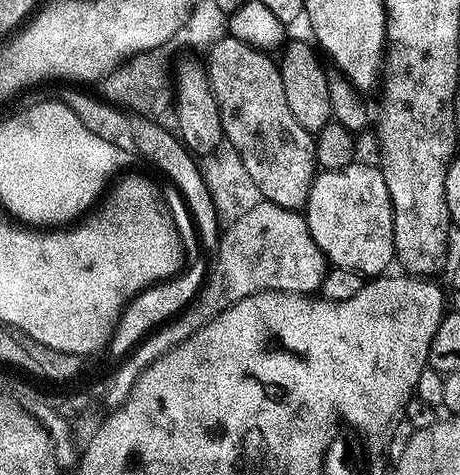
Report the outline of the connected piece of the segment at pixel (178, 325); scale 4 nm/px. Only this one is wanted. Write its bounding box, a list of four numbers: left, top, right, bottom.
[104,202,328,406]

